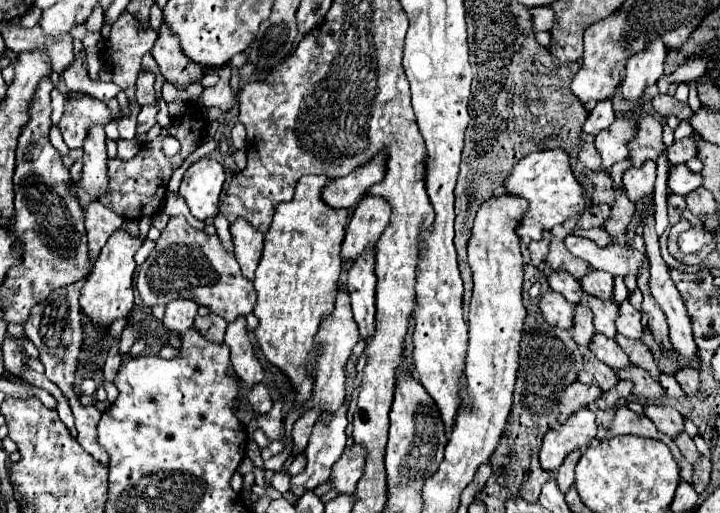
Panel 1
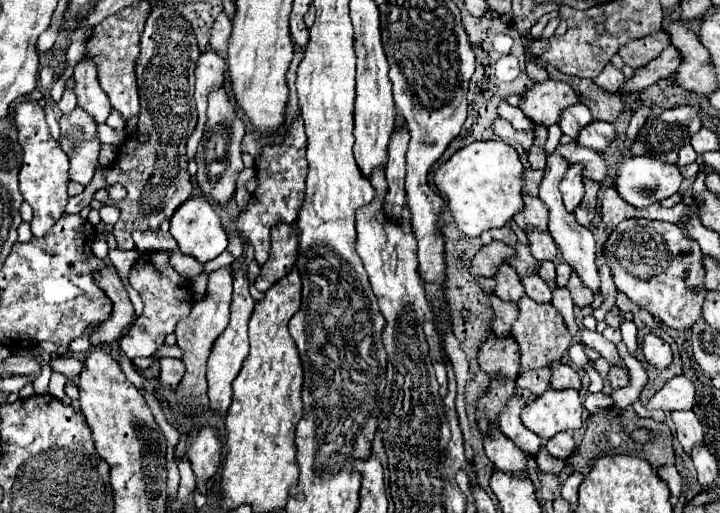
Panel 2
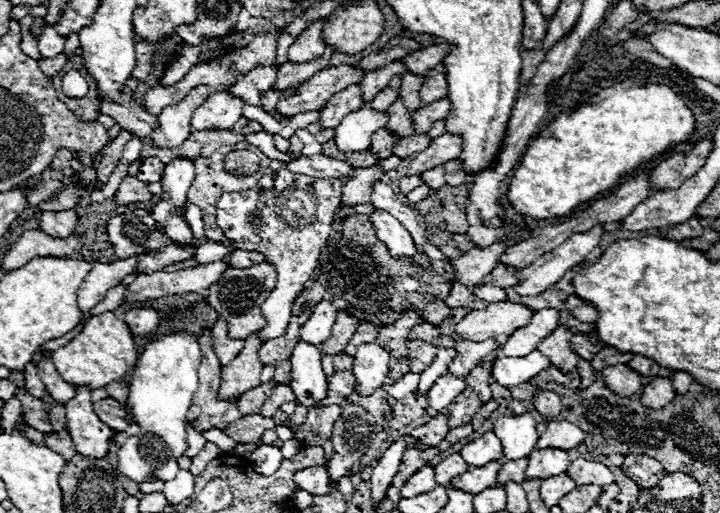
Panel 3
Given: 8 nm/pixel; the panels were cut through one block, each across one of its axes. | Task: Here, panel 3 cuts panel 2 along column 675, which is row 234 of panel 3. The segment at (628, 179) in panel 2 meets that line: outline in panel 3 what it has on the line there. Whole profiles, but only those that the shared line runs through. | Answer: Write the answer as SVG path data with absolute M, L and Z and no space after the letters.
M176 158L164 166L162 198L154 206L152 216L164 228L164 234L180 246L194 246L194 234L190 224L182 218L184 204L188 202L188 188L194 180L194 162L188 158Z

